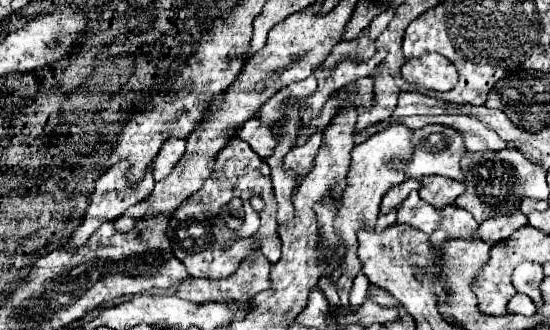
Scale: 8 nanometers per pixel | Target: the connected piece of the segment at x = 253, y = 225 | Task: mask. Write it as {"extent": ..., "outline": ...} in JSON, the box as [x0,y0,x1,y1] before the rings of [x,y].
{"extent":[237,200,260,238],"outline":[[[243,200],[245,220],[242,227],[237,231],[237,236],[247,238],[257,232],[260,226],[259,214],[252,208],[249,200]]]}

